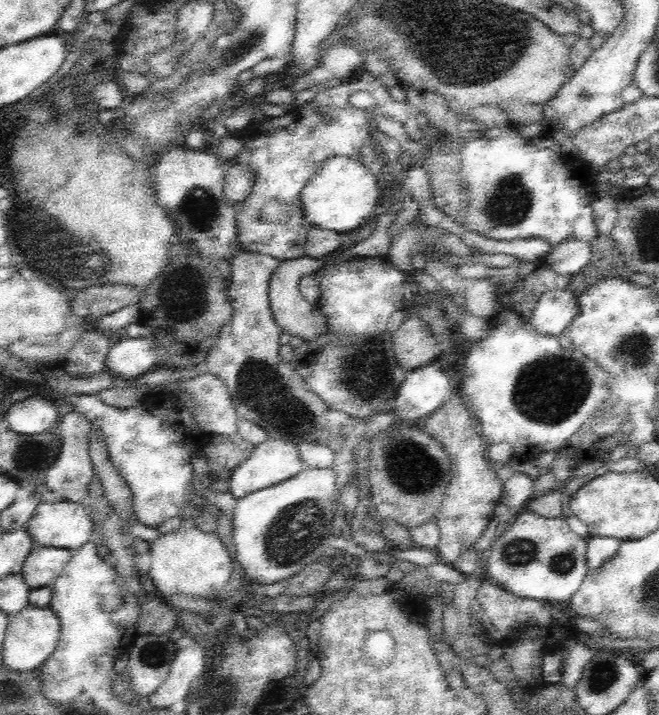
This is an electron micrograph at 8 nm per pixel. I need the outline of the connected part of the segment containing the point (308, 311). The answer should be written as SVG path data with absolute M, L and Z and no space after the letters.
M301 256L300 258L280 261L278 268L274 270L269 284L270 309L283 333L310 342L317 341L320 336L329 333L330 322L328 318L316 303L306 300L299 289L299 280L302 276L321 270L324 264L322 259Z

